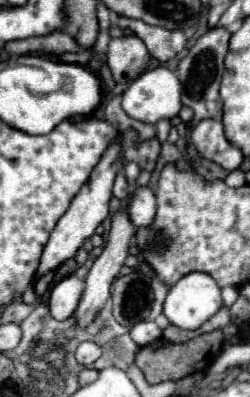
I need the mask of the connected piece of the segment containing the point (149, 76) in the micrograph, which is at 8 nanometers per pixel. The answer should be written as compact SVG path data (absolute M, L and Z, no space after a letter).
M155 67L139 75L123 93L123 109L143 123L173 119L181 109L181 85L173 71Z

